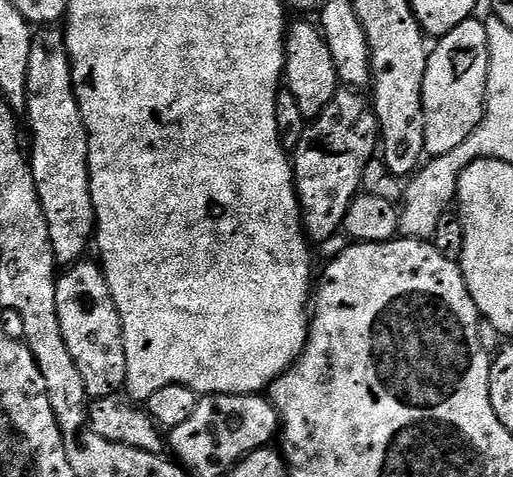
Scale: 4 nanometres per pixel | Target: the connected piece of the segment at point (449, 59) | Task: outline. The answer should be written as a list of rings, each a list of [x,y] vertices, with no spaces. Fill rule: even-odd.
[[[478,18],[460,22],[456,30],[441,37],[433,45],[422,87],[422,109],[424,110],[425,155],[433,158],[443,156],[464,138],[468,138],[480,126],[486,113],[486,87],[488,86],[488,30]]]

